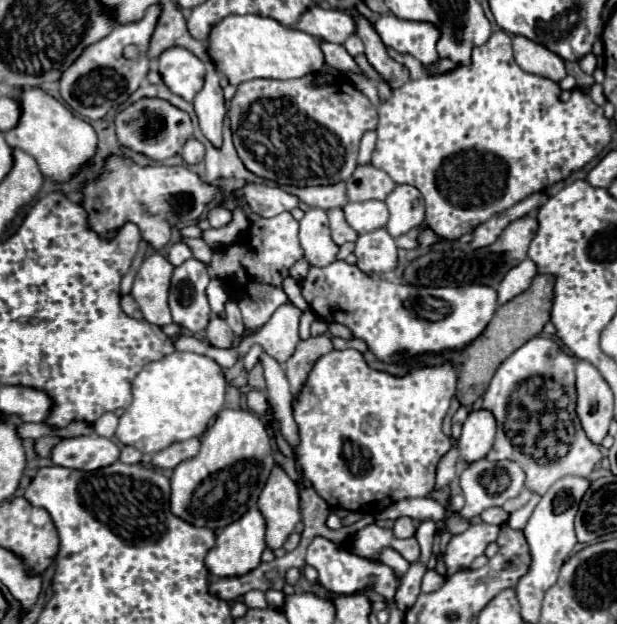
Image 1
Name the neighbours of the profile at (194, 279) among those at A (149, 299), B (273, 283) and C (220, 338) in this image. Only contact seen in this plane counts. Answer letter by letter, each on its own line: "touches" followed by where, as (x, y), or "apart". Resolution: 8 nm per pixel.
A: touches (167, 296)
B: touches (208, 271)
C: touches (206, 325)

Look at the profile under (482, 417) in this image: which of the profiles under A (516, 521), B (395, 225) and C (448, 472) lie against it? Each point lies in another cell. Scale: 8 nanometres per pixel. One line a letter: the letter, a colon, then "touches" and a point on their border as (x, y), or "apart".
A: apart
B: apart
C: touches (458, 450)

